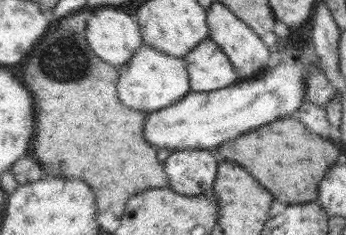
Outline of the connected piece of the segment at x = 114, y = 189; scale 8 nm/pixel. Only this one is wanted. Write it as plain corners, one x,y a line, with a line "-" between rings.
52,24
44,33
43,38
43,76
41,76
41,42
37,42
27,56
27,64
21,68
23,82
33,94
33,102
43,108
35,110
35,142
33,154
39,164
49,170
53,176
63,178
79,178
89,184
97,197
98,212
106,210
121,218
127,202
137,194
150,188
168,187
168,176
164,164
157,159
158,150
145,141
146,113
125,106
118,97
118,69
104,60
99,60
93,52
79,52
89,48
89,43
83,38
75,38
71,30
55,28

